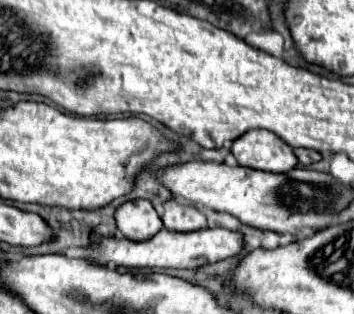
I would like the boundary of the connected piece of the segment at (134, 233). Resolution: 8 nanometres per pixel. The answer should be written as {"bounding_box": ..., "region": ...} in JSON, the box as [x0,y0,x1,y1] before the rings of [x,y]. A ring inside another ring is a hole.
{"bounding_box":[114,200,162,242],"region":[[[148,200],[124,202],[116,210],[114,218],[122,236],[136,242],[152,238],[162,228],[162,220]]]}

